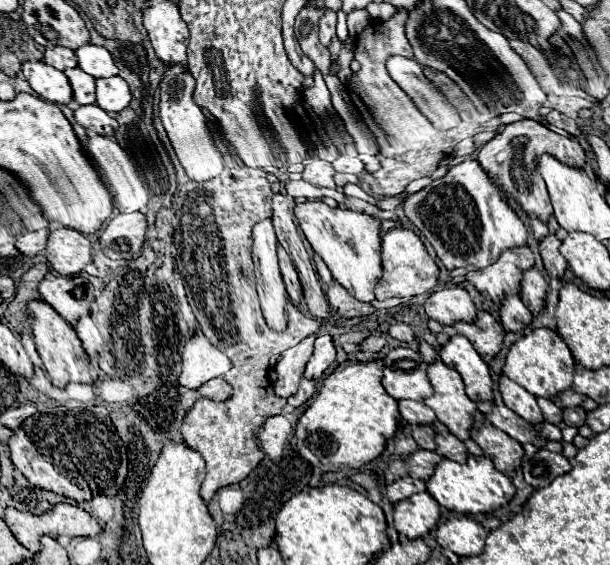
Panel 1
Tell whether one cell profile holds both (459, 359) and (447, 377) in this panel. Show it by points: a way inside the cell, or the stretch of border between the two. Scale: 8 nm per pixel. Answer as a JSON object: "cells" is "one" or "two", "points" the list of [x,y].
{"cells":"two","points":[[438,359],[443,364],[454,368],[461,375],[465,383],[467,396],[477,404]]}

